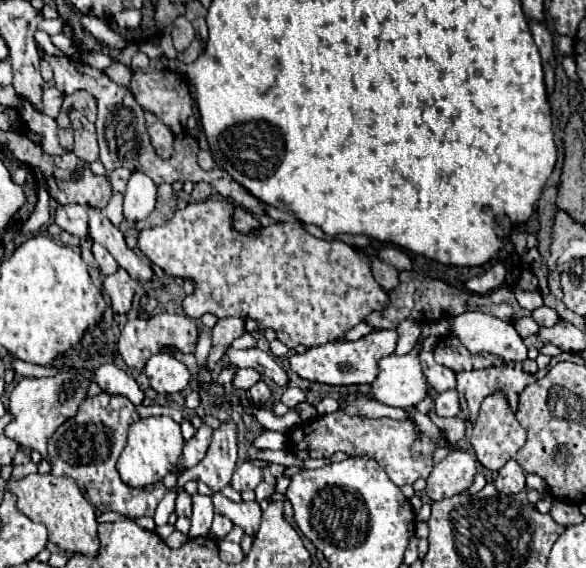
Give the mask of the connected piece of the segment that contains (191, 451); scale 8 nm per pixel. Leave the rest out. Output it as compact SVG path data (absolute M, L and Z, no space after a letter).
M203 424L197 430L197 434L185 444L183 456L181 456L181 464L185 468L191 468L191 466L195 466L197 462L203 460L207 448L209 448L209 442L211 442L211 434L213 434L213 428L209 428L207 424Z

